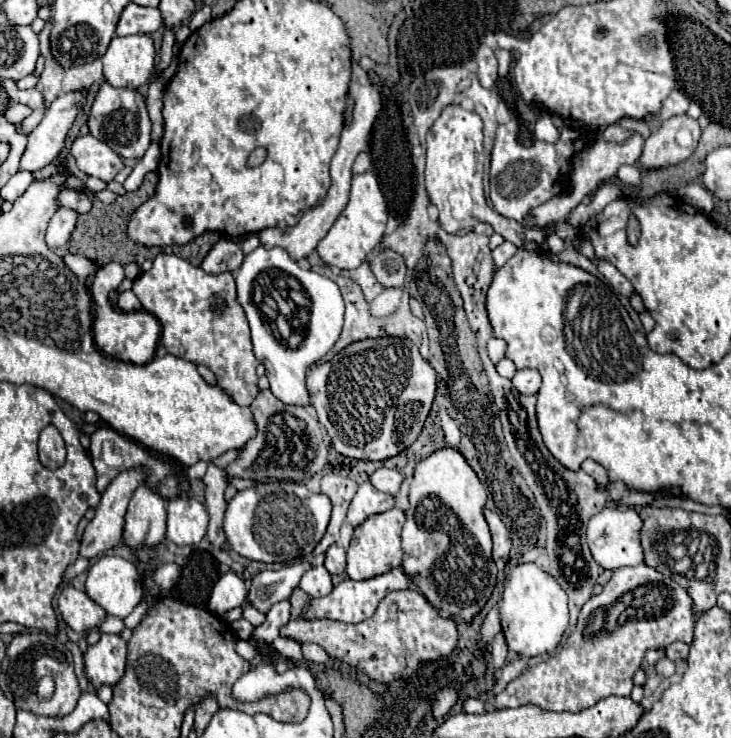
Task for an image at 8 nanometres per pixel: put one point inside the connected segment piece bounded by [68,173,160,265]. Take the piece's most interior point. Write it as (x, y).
(100, 236)

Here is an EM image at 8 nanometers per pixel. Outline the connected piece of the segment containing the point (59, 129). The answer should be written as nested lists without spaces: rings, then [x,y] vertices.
[[[82,91],[64,93],[52,101],[42,123],[28,137],[28,147],[22,155],[20,171],[36,171],[48,163],[54,163],[60,149],[64,147],[68,129],[82,113],[82,101]]]

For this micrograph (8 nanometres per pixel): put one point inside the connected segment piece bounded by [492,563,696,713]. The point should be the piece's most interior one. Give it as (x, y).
(644, 609)

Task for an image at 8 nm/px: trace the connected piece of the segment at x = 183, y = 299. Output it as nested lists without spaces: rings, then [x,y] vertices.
[[[158,253],[152,269],[134,279],[132,291],[140,299],[144,311],[152,313],[160,321],[162,343],[170,355],[192,361],[194,365],[206,365],[216,375],[218,387],[226,391],[226,395],[234,403],[248,407],[254,401],[258,393],[258,375],[256,375],[258,361],[252,353],[252,339],[250,339],[248,321],[244,317],[244,309],[240,309],[240,303],[236,301],[236,283],[232,273],[226,271],[220,275],[210,275],[176,255]]]

